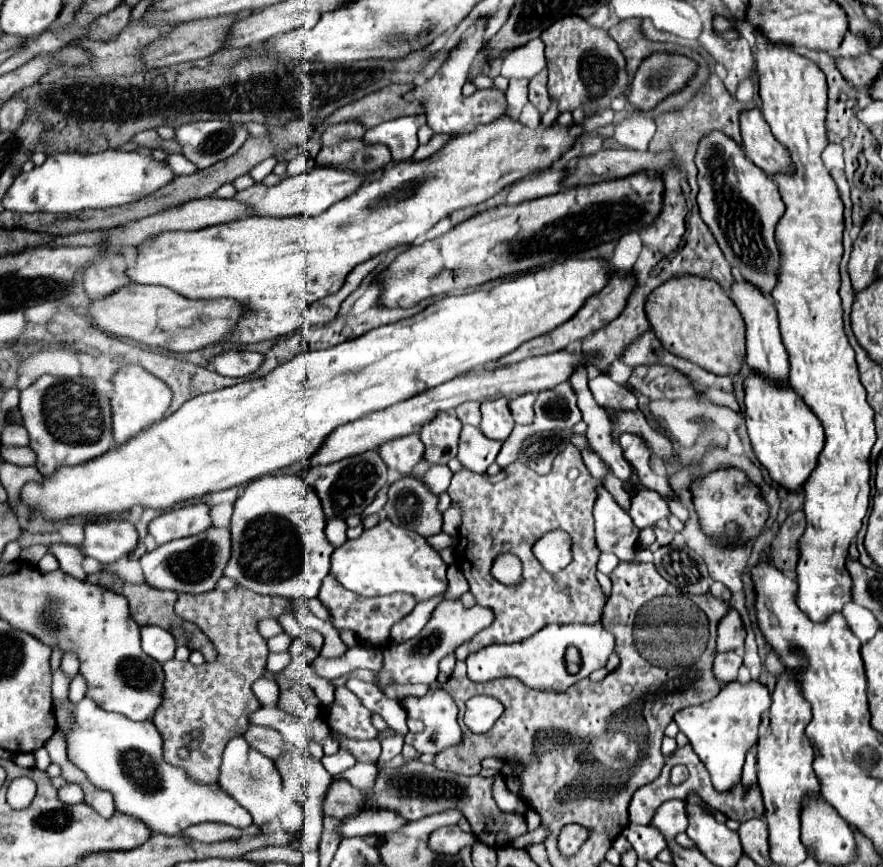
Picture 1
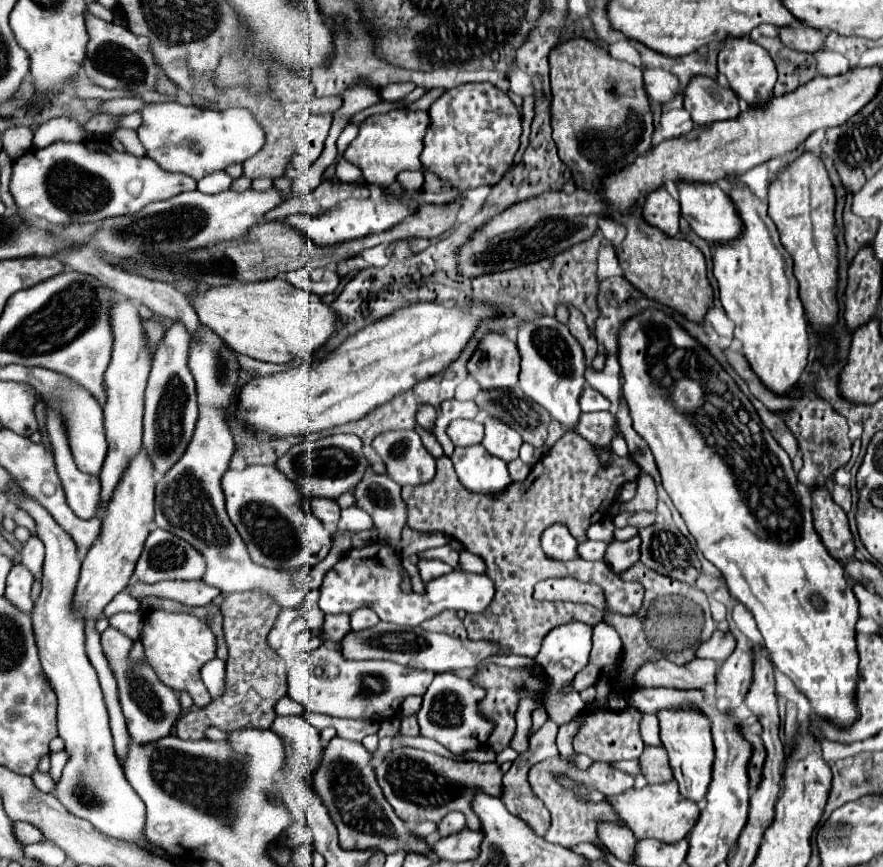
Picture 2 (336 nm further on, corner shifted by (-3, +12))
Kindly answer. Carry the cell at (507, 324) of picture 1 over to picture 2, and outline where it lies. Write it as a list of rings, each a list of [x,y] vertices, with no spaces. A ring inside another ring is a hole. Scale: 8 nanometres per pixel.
[[[436,302],[414,304],[356,332],[326,358],[315,358],[288,372],[250,380],[240,392],[236,416],[256,432],[270,436],[298,436],[360,420],[366,412],[392,400],[416,382],[442,372],[458,358],[476,324],[494,314],[498,310],[484,304],[468,308],[446,308]]]

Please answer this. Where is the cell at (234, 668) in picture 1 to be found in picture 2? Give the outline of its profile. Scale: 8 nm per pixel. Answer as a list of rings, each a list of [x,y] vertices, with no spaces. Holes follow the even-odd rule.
[[[262,592],[228,594],[220,606],[224,616],[224,636],[230,650],[226,660],[226,690],[220,700],[206,708],[194,708],[176,722],[176,734],[182,740],[200,740],[208,726],[224,732],[238,728],[270,728],[274,722],[274,704],[286,696],[286,664],[270,648],[266,636],[274,626],[280,606]]]

